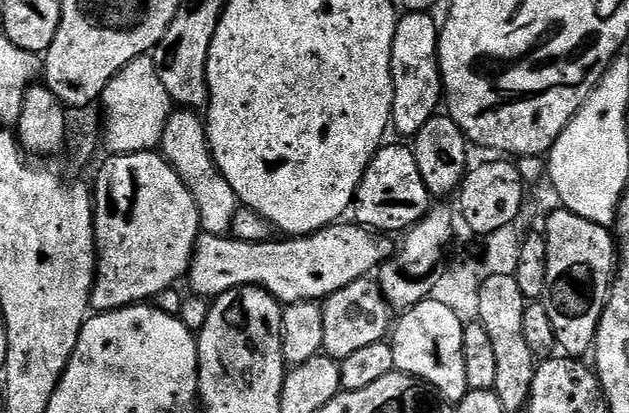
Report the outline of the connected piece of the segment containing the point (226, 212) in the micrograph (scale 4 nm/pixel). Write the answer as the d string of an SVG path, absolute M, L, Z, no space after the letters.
M174 110L161 132L161 156L174 167L176 174L180 174L184 186L188 186L198 207L202 232L214 232L218 236L227 235L232 226L232 218L240 205L232 186L228 186L220 170L214 165L214 155L210 153L203 117L194 110Z

